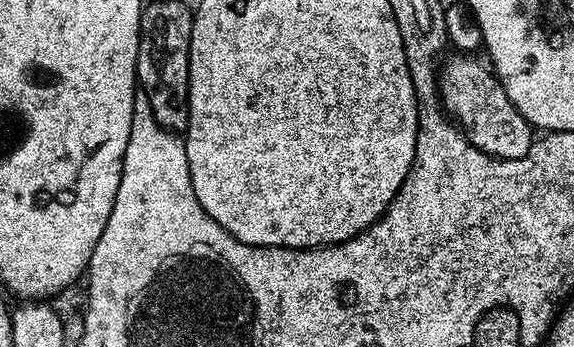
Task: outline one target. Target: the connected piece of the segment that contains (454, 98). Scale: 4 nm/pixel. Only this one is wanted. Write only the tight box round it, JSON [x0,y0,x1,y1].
[438,54,535,159]

